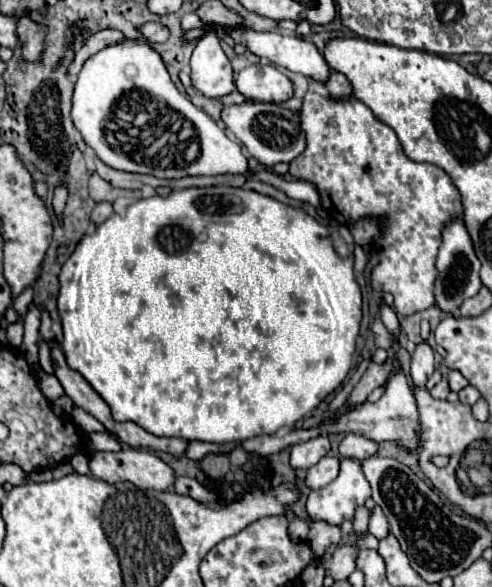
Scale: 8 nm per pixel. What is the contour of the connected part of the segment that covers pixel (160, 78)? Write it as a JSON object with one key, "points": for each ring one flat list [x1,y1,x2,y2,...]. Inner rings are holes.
{"points":[[128,39,108,45,86,59,78,73,78,81,74,85,72,95,72,123,80,131,84,143,96,151,96,155,118,171,130,171,130,173,146,173,160,179,180,179,186,175,224,175,224,173,240,173,248,175,248,161,242,153,242,147,226,137,226,133,214,123,212,117,208,117,204,111,196,109,172,83,168,69,156,49,152,49,142,39],[134,89,134,113,114,113,116,103,122,95,128,95],[148,97,154,101,154,131,128,131,132,127,134,115,140,109,146,109],[170,115,166,121,164,117],[170,125,170,133,158,133,160,127]]}

